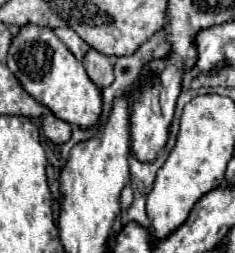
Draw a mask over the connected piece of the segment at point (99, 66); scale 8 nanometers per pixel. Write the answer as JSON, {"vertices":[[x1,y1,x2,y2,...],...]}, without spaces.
{"vertices":[[89,49,87,57,83,57,83,65,85,65,85,71,87,75,91,77,91,81,105,89,113,83,113,65,111,65,111,59,95,49]]}

